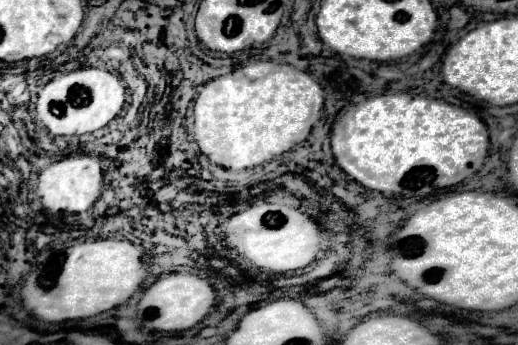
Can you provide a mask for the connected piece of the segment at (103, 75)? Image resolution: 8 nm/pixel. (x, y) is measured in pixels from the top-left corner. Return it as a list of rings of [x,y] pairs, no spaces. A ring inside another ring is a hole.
[[[80,68],[52,78],[36,100],[36,114],[56,136],[80,136],[104,128],[124,104],[124,86],[120,78],[108,70]]]

